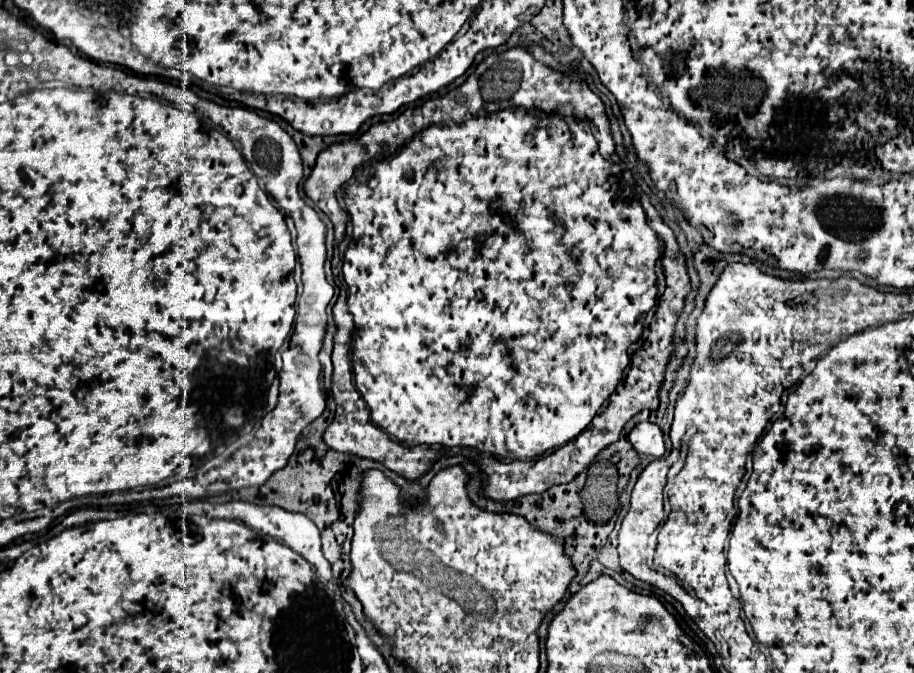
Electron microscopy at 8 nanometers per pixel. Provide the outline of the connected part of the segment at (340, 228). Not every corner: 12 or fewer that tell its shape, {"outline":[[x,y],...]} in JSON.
{"outline":[[357,140],[331,144],[305,182],[307,196],[345,238],[341,184],[363,166]]}

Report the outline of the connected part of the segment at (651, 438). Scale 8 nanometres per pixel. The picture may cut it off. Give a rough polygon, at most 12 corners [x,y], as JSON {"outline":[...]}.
{"outline":[[651,422],[637,424],[631,440],[637,454],[661,458],[663,432]]}

